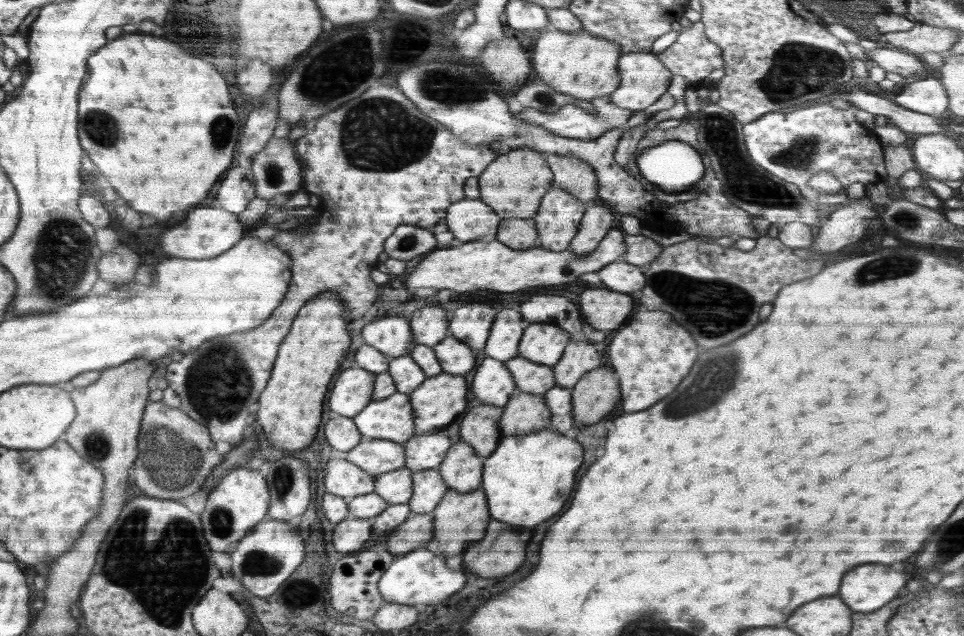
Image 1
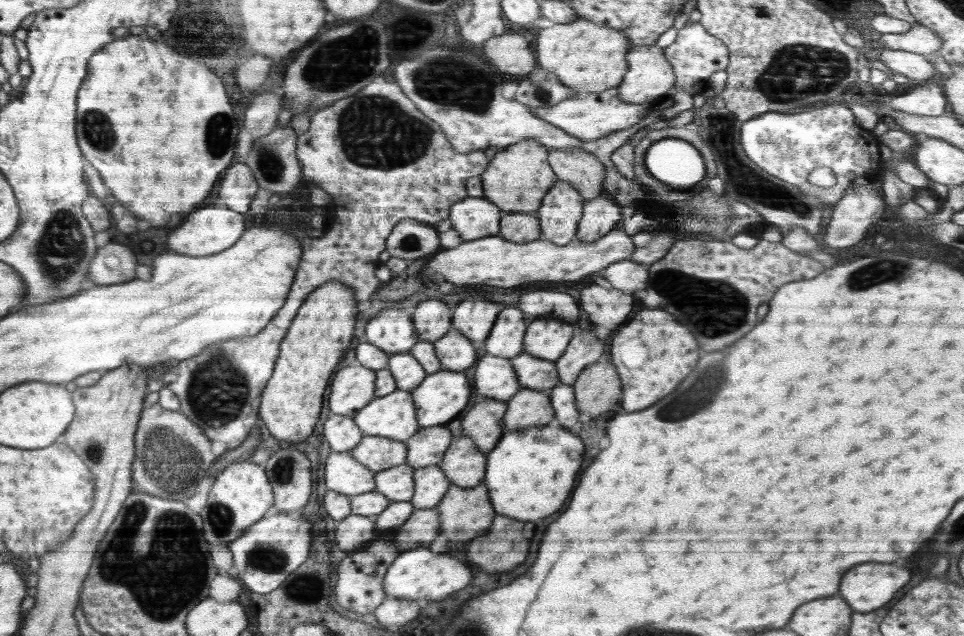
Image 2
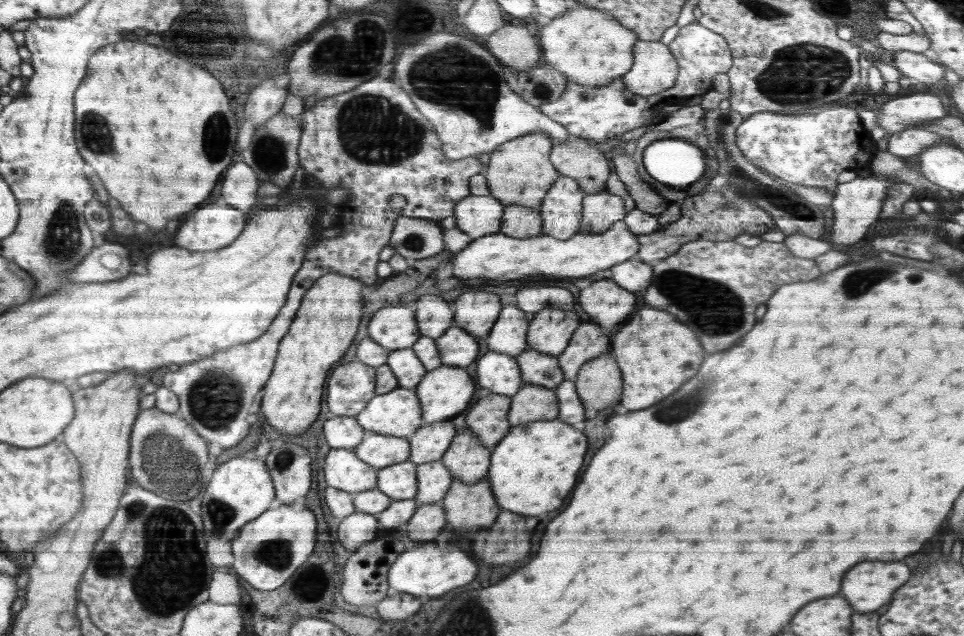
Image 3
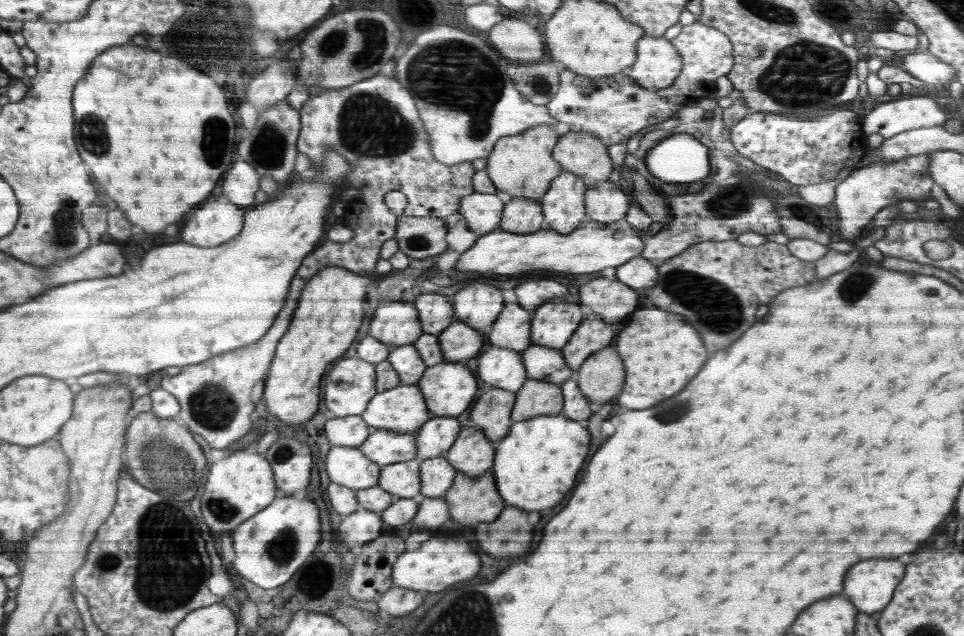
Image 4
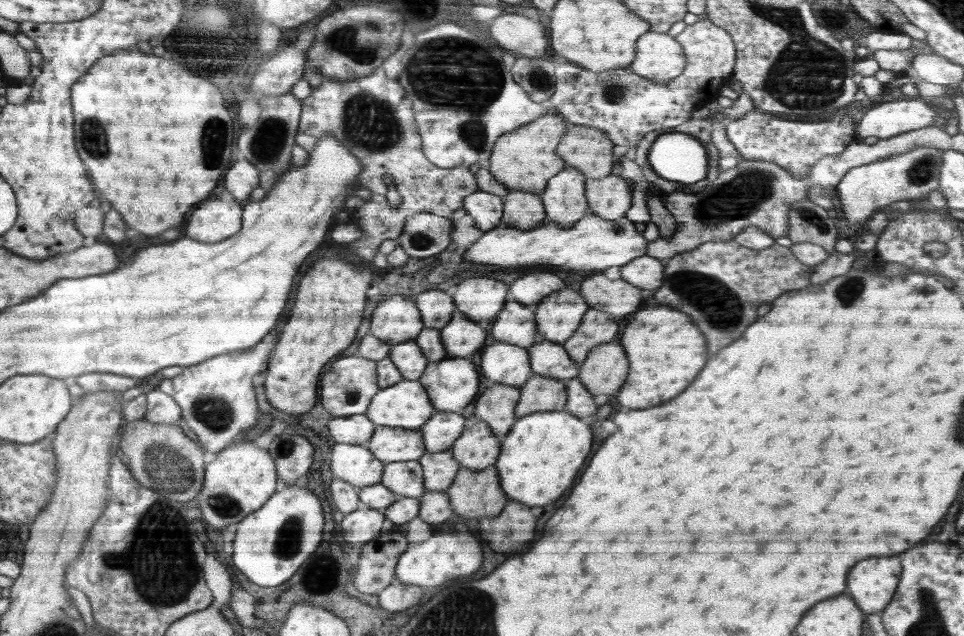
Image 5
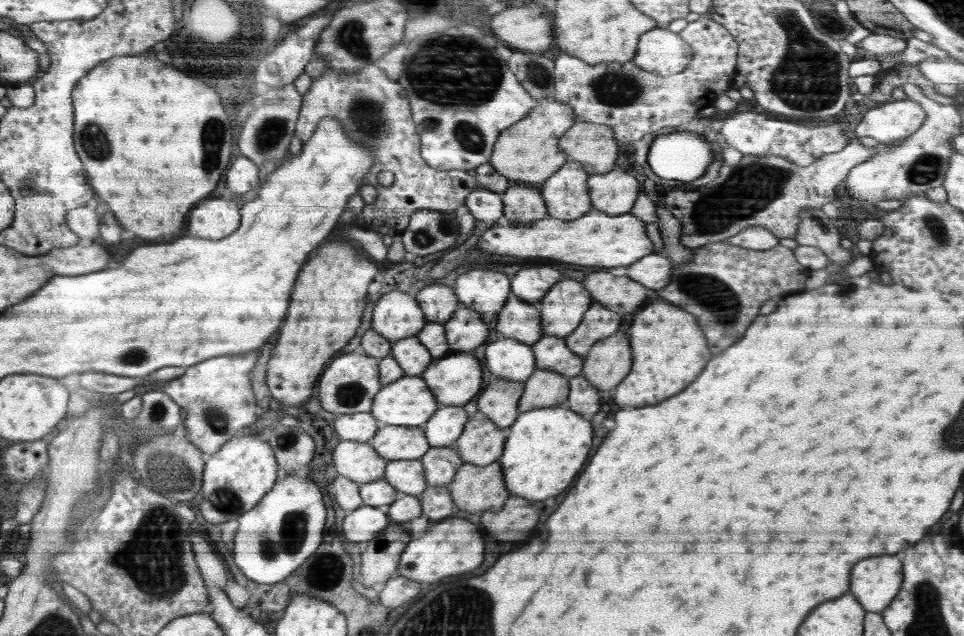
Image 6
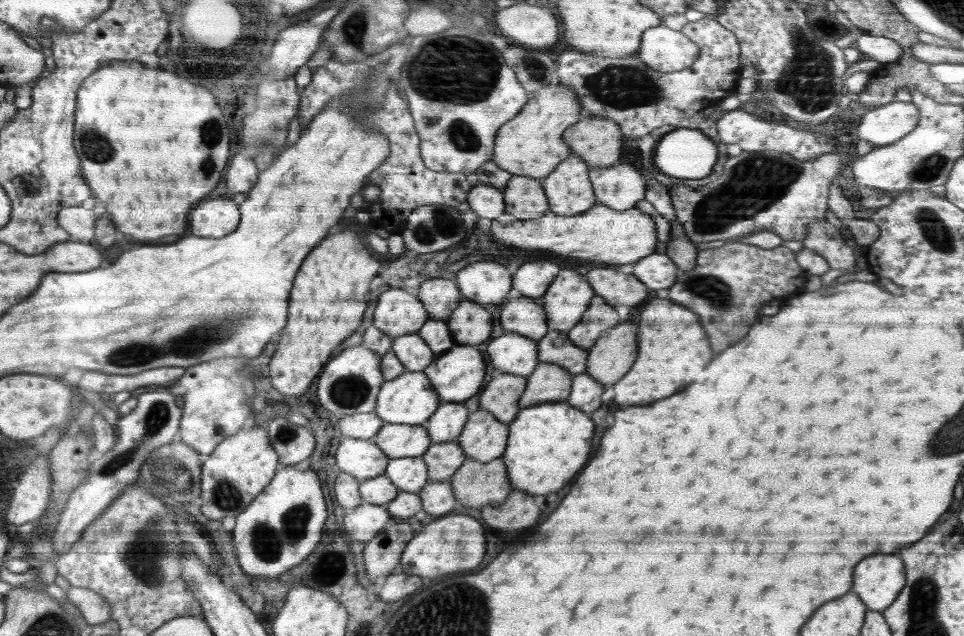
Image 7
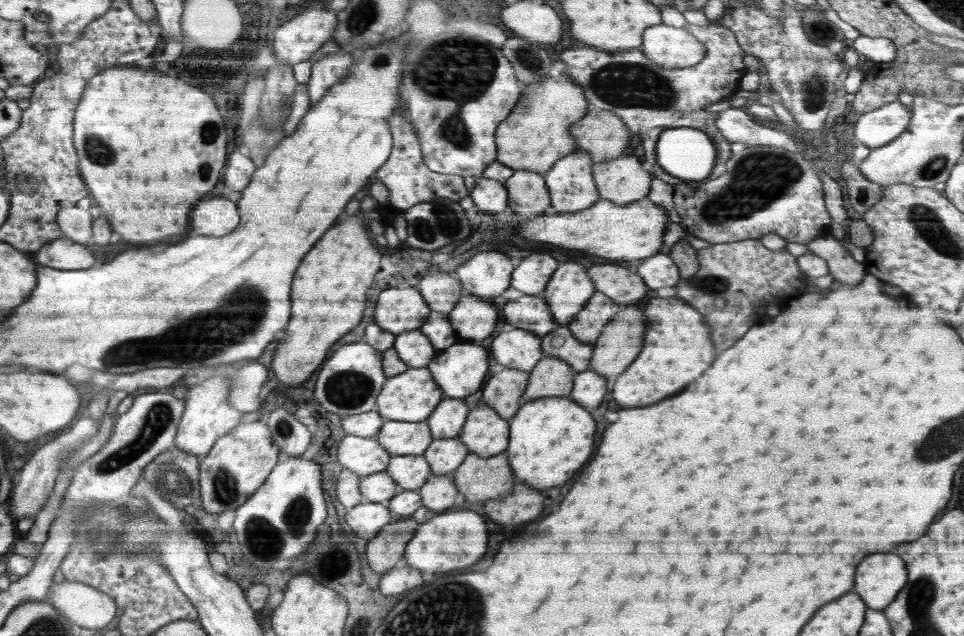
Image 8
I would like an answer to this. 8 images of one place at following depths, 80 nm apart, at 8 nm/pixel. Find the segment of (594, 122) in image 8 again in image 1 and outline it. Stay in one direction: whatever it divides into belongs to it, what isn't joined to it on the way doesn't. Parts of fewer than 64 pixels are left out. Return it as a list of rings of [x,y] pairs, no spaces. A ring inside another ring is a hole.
[[[556,154],[545,156],[554,175],[554,187],[569,192],[580,202],[591,204],[598,190],[598,177],[594,169],[577,156]]]

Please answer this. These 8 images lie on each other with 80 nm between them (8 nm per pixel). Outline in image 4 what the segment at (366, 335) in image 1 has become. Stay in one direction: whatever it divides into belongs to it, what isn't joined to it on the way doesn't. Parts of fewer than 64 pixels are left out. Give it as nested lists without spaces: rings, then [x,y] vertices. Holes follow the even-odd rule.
[[[408,298],[408,300],[383,303],[384,306],[380,306],[373,314],[368,334],[391,348],[413,344],[419,336],[422,336],[423,330],[418,310],[412,302],[413,300]]]

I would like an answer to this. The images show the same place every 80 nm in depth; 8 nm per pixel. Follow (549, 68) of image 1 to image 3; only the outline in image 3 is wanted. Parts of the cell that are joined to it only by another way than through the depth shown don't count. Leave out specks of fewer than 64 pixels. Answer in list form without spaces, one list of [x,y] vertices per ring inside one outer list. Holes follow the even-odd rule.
[[[579,2],[536,32],[542,50],[541,63],[553,66],[567,80],[590,87],[606,86],[623,77],[633,65],[633,48],[639,41],[635,32],[622,26],[611,14]]]

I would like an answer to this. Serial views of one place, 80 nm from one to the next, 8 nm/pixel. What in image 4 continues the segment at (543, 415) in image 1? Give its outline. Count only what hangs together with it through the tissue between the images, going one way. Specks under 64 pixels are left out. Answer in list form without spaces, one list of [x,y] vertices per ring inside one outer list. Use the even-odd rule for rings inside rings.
[[[528,379],[516,393],[511,414],[513,423],[534,418],[537,415],[561,414],[563,396],[560,384]]]

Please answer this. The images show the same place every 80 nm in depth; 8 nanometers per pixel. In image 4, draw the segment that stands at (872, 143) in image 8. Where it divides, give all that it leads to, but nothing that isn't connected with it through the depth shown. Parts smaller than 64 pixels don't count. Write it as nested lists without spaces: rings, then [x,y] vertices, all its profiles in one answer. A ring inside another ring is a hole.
[[[906,96],[906,98],[900,98],[900,100],[892,100],[888,104],[880,104],[870,114],[866,114],[862,118],[862,132],[864,132],[864,136],[878,133],[887,139],[913,129],[923,131],[926,127],[943,125],[946,120],[942,106],[937,99],[928,96],[912,96],[912,98]]]

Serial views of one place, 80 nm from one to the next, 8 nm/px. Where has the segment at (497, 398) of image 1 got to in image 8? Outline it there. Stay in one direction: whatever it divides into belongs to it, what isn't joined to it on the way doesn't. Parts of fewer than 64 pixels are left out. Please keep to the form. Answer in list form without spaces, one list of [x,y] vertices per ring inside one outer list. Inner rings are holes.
[[[507,327],[494,338],[489,351],[498,368],[515,368],[530,372],[543,357],[541,348],[539,336],[521,328]]]

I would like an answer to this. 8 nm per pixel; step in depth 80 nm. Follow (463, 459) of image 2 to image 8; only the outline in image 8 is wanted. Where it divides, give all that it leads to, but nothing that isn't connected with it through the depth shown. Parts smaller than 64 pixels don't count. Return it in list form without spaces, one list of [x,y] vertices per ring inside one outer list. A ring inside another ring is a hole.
[[[479,404],[469,411],[458,438],[468,447],[470,453],[480,458],[490,458],[505,452],[509,445],[509,421],[500,417],[490,406]]]

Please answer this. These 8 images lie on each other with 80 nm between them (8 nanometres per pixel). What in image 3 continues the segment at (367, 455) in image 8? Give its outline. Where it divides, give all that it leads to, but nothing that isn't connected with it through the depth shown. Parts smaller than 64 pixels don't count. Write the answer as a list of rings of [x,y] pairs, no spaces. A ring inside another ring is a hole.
[[[332,448],[326,456],[326,484],[352,494],[373,489],[379,469],[360,460],[352,449]]]

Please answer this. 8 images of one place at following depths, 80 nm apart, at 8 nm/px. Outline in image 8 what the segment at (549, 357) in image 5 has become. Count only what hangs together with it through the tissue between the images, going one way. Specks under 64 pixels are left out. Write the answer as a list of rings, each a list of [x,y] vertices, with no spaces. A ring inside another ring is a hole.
[[[559,326],[541,338],[543,356],[553,356],[567,362],[576,373],[589,369],[593,345],[580,342],[572,336],[569,328]]]

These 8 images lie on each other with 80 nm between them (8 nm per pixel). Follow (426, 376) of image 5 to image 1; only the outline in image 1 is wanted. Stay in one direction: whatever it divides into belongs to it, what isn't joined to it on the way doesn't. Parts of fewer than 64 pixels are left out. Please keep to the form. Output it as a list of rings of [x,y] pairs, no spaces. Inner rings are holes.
[[[442,372],[424,380],[409,394],[414,411],[415,434],[432,434],[433,431],[445,430],[450,424],[452,425],[466,410],[466,396],[468,384],[464,375]]]

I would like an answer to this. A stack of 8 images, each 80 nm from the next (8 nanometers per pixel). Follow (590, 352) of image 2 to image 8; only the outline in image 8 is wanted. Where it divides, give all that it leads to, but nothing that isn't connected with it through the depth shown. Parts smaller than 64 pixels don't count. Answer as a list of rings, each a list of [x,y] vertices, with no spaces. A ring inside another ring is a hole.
[[[596,291],[567,326],[574,338],[593,344],[602,329],[617,315],[619,304],[605,294]]]

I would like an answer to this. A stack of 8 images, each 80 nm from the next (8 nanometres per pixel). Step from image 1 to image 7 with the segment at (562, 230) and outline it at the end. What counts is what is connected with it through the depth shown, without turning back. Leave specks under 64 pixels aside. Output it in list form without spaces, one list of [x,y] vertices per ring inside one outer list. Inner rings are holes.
[[[572,154],[540,180],[549,210],[560,216],[574,216],[596,205],[589,171],[585,160]]]

